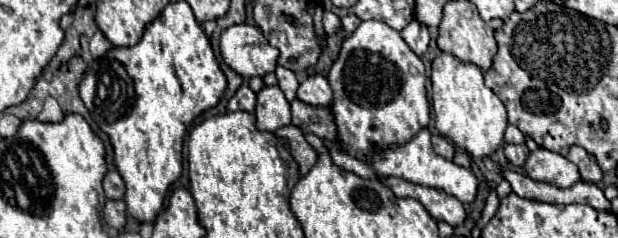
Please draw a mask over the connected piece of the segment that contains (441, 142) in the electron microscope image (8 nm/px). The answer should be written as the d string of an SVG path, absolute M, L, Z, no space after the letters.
M434 134L434 136L432 136L432 144L434 144L434 152L436 152L436 154L452 160L452 156L454 156L454 146L452 146L444 136Z

